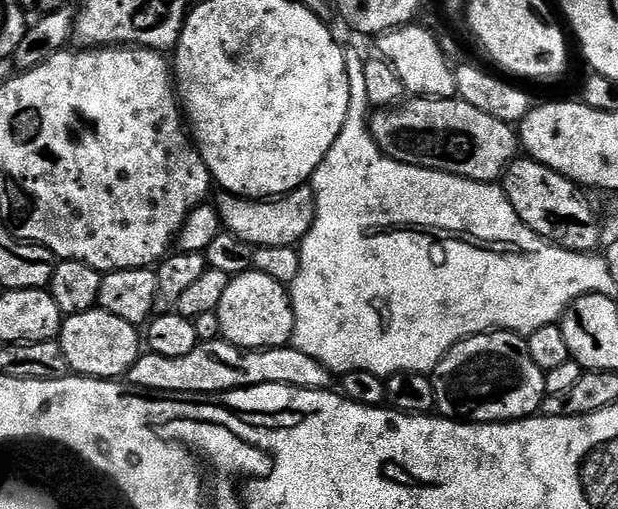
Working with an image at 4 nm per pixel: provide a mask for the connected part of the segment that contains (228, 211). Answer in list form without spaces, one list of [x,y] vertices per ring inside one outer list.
[[[310,185],[298,186],[291,194],[274,200],[241,198],[238,194],[226,192],[218,195],[217,209],[226,233],[245,240],[253,247],[294,246],[298,247],[315,219],[315,193]]]

